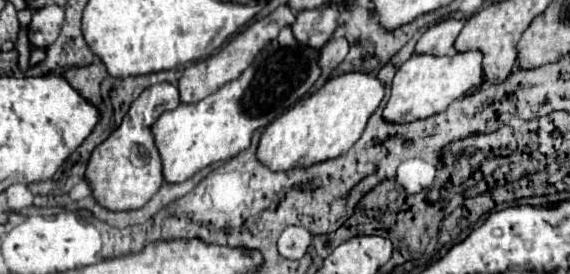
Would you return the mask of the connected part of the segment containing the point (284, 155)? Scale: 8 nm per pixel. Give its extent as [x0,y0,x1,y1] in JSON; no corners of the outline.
[257,73,385,171]

